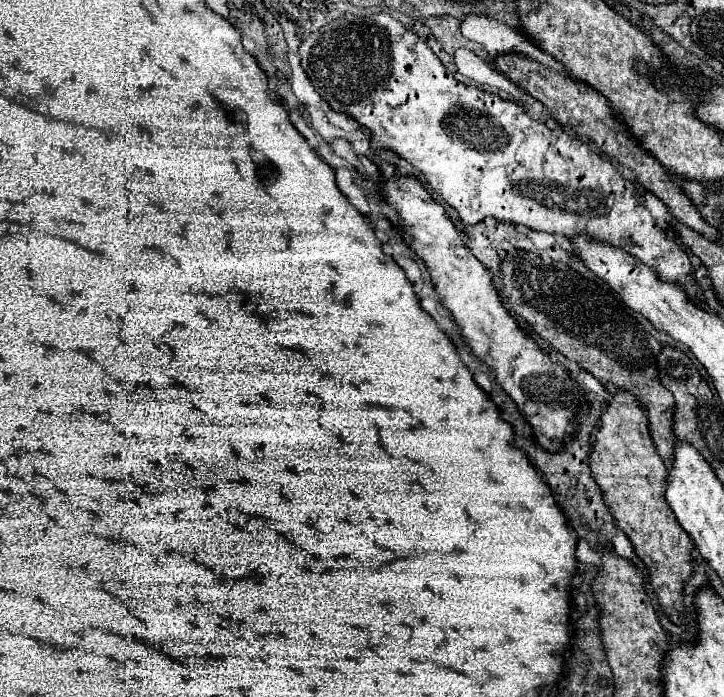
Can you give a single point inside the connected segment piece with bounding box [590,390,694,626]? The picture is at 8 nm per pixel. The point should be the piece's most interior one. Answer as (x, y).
(632, 477)

